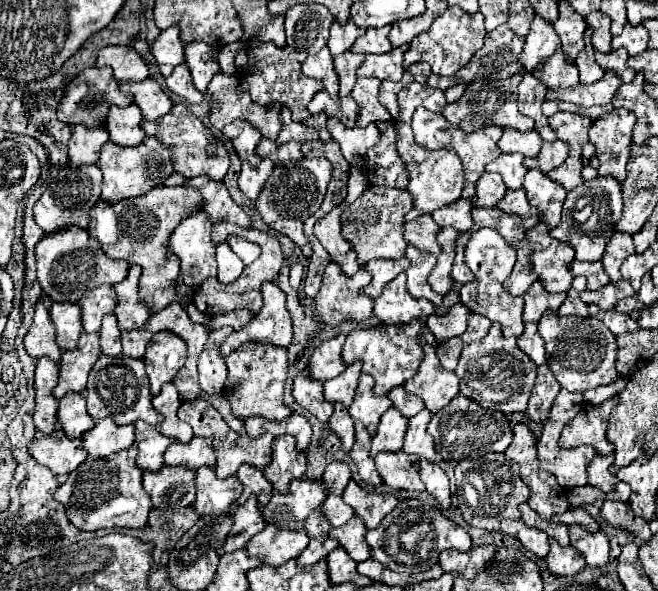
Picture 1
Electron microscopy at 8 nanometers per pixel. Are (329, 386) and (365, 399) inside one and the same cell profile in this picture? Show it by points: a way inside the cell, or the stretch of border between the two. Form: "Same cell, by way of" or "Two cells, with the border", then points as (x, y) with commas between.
Two cells, with the border (348, 410), (350, 408), (350, 405), (354, 402), (356, 389), (358, 388), (358, 383), (362, 373)

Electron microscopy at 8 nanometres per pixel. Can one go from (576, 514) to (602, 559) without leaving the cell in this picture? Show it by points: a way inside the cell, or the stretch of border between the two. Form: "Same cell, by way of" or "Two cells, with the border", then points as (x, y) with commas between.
Two cells, with the border (569, 526), (573, 524), (579, 524), (579, 526), (582, 526), (583, 528), (585, 528), (586, 531), (589, 532), (598, 532), (600, 530)

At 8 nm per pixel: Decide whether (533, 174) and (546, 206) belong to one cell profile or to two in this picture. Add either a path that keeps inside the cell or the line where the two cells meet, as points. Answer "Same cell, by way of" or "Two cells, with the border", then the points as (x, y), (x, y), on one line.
Same cell, by way of (540, 191)

